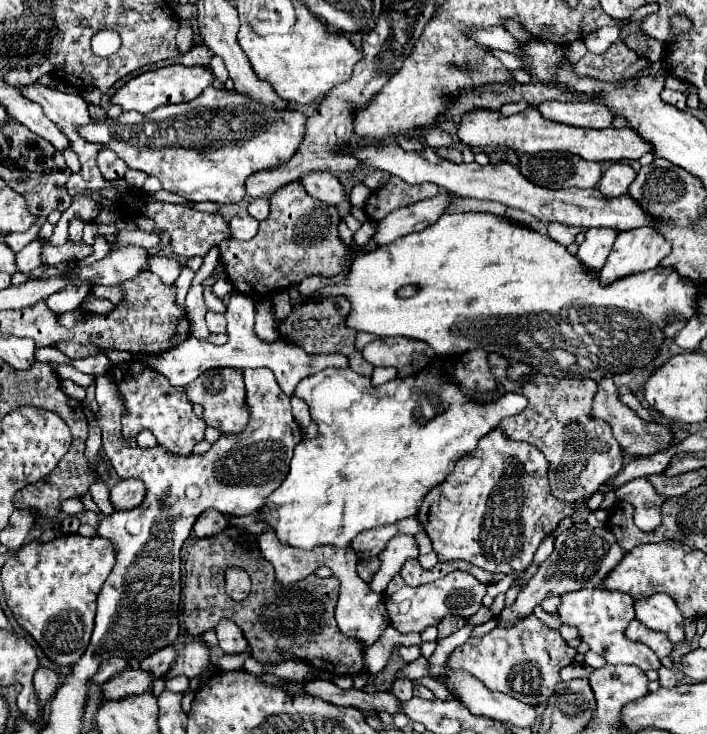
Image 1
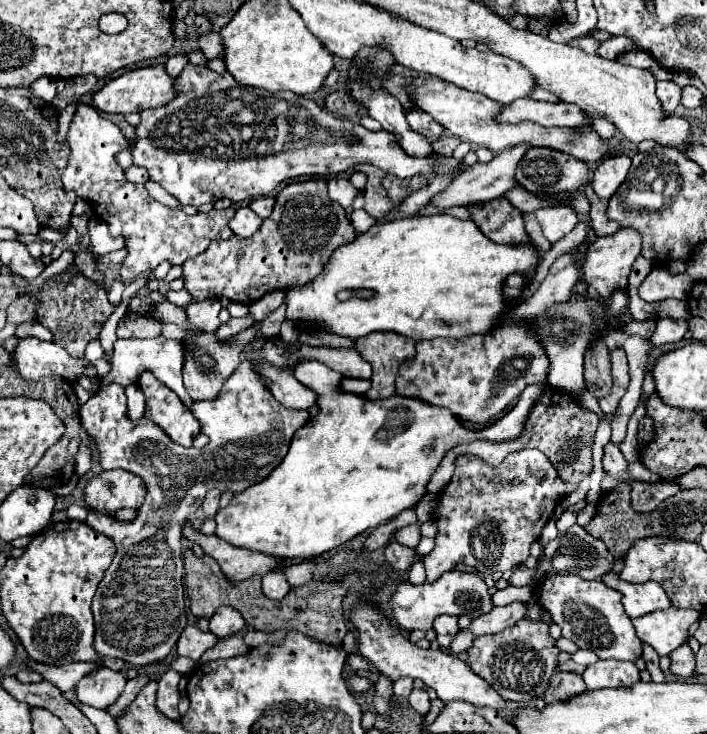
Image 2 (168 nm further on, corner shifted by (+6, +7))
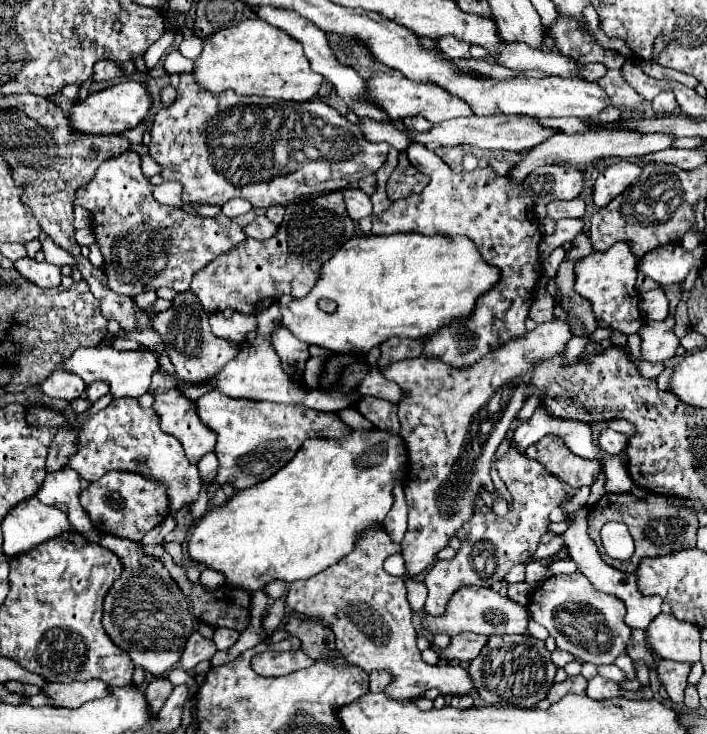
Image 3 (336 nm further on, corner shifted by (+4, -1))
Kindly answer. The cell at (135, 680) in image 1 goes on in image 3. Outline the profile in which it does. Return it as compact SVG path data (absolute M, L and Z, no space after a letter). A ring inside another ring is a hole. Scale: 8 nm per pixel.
M87 680L87 682L71 682L71 684L47 684L43 692L53 698L55 706L79 708L81 704L89 700L107 696L111 688L109 684L103 684L101 680Z

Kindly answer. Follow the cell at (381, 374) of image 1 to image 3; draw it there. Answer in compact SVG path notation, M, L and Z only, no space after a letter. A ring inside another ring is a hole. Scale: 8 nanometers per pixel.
M273 304L273 306L269 306L267 310L263 310L261 314L257 314L255 338L253 338L251 342L245 342L245 344L243 344L239 356L233 358L231 362L227 362L225 368L221 370L221 374L219 374L213 382L201 384L201 386L193 386L193 384L183 384L183 382L179 382L181 392L183 392L189 400L197 400L199 396L207 394L209 390L219 390L219 392L223 392L223 394L227 394L227 396L231 396L231 398L251 398L251 400L265 400L265 402L293 404L293 406L299 404L299 406L307 406L307 408L321 410L321 412L339 412L339 410L343 410L343 408L353 406L353 400L355 400L355 398L349 396L349 394L343 394L343 392L327 392L327 390L307 390L307 388L303 388L301 384L295 384L295 380L291 380L291 378L283 372L283 368L281 368L281 364L279 364L279 356L275 356L275 348L271 348L271 328L277 328L279 324L281 324L281 308L279 308L279 304Z

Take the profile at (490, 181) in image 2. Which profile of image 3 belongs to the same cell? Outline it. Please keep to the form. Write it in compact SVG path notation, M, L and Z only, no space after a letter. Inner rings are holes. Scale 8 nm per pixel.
M593 128L593 130L585 130L585 132L577 132L577 134L555 134L549 140L537 144L535 148L531 148L525 158L515 164L509 172L509 180L513 184L519 184L531 170L535 170L537 166L543 164L561 164L561 166L583 166L591 160L597 158L607 158L607 156L619 156L619 158L641 158L645 154L651 152L659 152L671 146L671 138L667 134L643 134L643 132L635 132L635 130L621 130L621 128Z

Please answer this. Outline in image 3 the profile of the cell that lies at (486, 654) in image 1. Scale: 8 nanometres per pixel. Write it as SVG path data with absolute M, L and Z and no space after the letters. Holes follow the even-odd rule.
M527 634L491 636L487 646L469 666L477 694L487 704L513 704L519 708L533 708L539 700L543 700L553 686L555 672L557 666L551 662L551 654L545 648L545 642Z

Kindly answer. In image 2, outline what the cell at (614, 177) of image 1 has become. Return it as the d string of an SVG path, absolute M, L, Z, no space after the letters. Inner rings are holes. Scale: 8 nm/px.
M625 154L611 156L599 162L593 174L593 188L601 200L609 200L615 194L615 190L627 178L629 166L631 166L631 158Z

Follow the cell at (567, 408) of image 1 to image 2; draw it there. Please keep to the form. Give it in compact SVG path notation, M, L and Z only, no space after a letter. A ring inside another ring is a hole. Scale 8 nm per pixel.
M549 388L549 390L545 390L545 394L535 404L535 408L533 408L533 412L531 412L531 416L525 424L525 432L521 434L521 438L517 438L509 444L489 442L489 440L473 440L473 442L467 442L467 444L461 444L449 450L429 480L427 492L436 494L446 486L454 473L454 462L462 454L479 456L491 468L497 468L507 454L523 450L523 448L537 448L551 460L551 464L553 464L553 458L555 458L555 468L571 470L571 472L577 472L577 474L589 474L591 468L593 468L591 446L593 446L597 426L599 426L599 416L597 414L583 410L573 400L573 396L569 396L567 392L557 392L555 388Z

